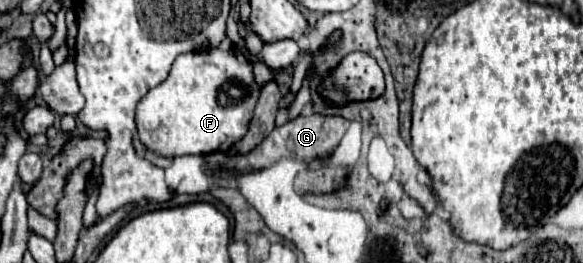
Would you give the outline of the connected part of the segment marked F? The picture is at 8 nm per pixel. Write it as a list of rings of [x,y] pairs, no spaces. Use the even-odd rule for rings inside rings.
[[[219,47],[183,53],[175,59],[169,77],[157,87],[153,87],[137,105],[135,123],[139,129],[139,139],[157,155],[165,155],[165,157],[229,151],[237,141],[245,137],[249,123],[253,119],[259,93],[261,87],[255,81],[253,63],[249,59],[241,59],[233,51],[223,51]]]

